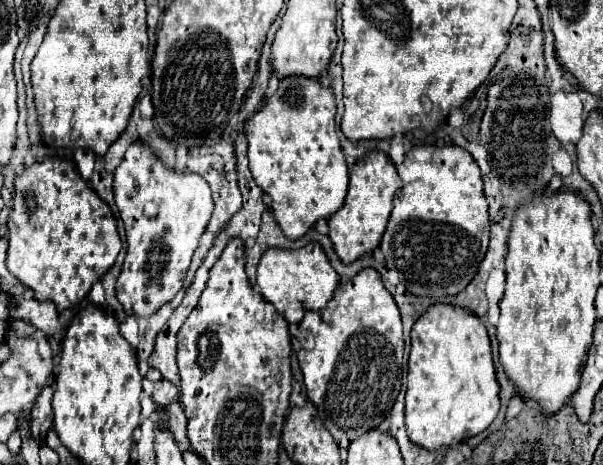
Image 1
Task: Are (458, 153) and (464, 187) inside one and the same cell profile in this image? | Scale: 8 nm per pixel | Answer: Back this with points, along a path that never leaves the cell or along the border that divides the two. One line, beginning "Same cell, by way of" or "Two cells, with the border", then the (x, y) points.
Same cell, by way of (470, 170), (467, 181)

